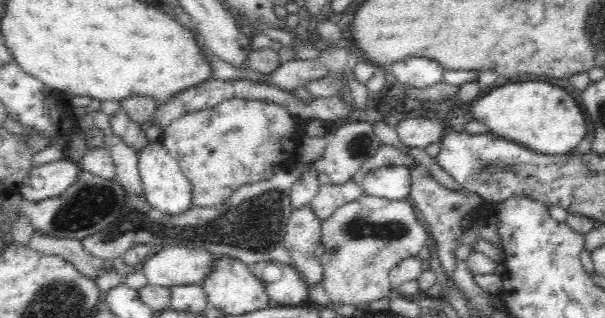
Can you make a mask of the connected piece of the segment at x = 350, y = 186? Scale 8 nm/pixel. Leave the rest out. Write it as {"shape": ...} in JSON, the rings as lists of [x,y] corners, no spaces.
{"shape":[[[351,179],[342,185],[323,182],[318,187],[318,193],[311,207],[316,218],[322,221],[329,219],[338,209],[357,201],[361,196],[365,196],[365,191],[360,184]]]}

